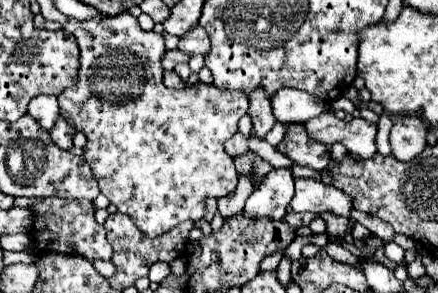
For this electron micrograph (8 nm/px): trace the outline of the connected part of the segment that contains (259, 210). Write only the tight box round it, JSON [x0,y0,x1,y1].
[245,168,293,220]

